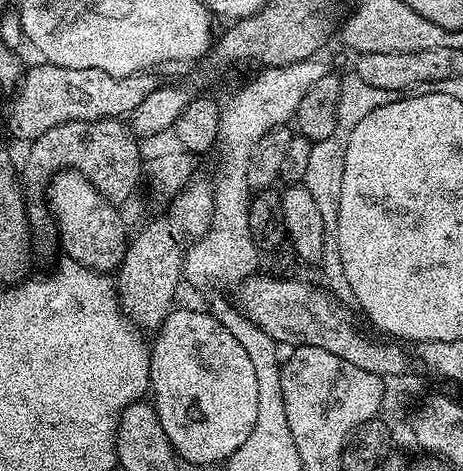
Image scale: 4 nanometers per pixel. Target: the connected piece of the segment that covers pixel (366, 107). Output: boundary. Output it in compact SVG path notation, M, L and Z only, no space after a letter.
M355 72L345 73L340 79L342 96L338 96L338 124L334 124L334 133L326 136L326 140L312 143L310 160L306 164L306 172L302 184L314 196L318 203L318 212L322 212L322 225L326 228L325 251L335 251L338 244L338 200L342 200L342 172L346 168L346 144L350 140L350 132L358 128L358 120L366 120L374 108L382 104L394 104L392 98L396 94L384 94L386 88L373 88L366 84L362 76Z

